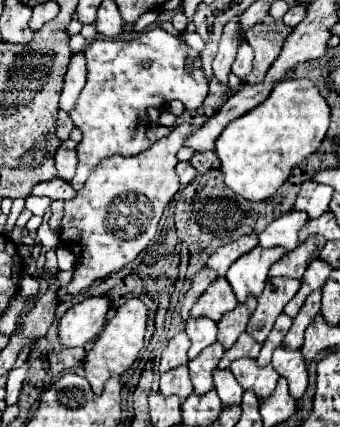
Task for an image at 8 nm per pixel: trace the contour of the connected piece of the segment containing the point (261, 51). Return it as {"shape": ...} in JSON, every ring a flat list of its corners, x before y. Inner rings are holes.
{"shape":[[265,17,265,21,257,23,253,29,247,31,245,39,255,51,253,59,253,71,247,75,247,83,261,83,261,79,267,75,271,63,281,53,281,47,291,33,289,27,283,25,283,21,275,21,273,17]]}

